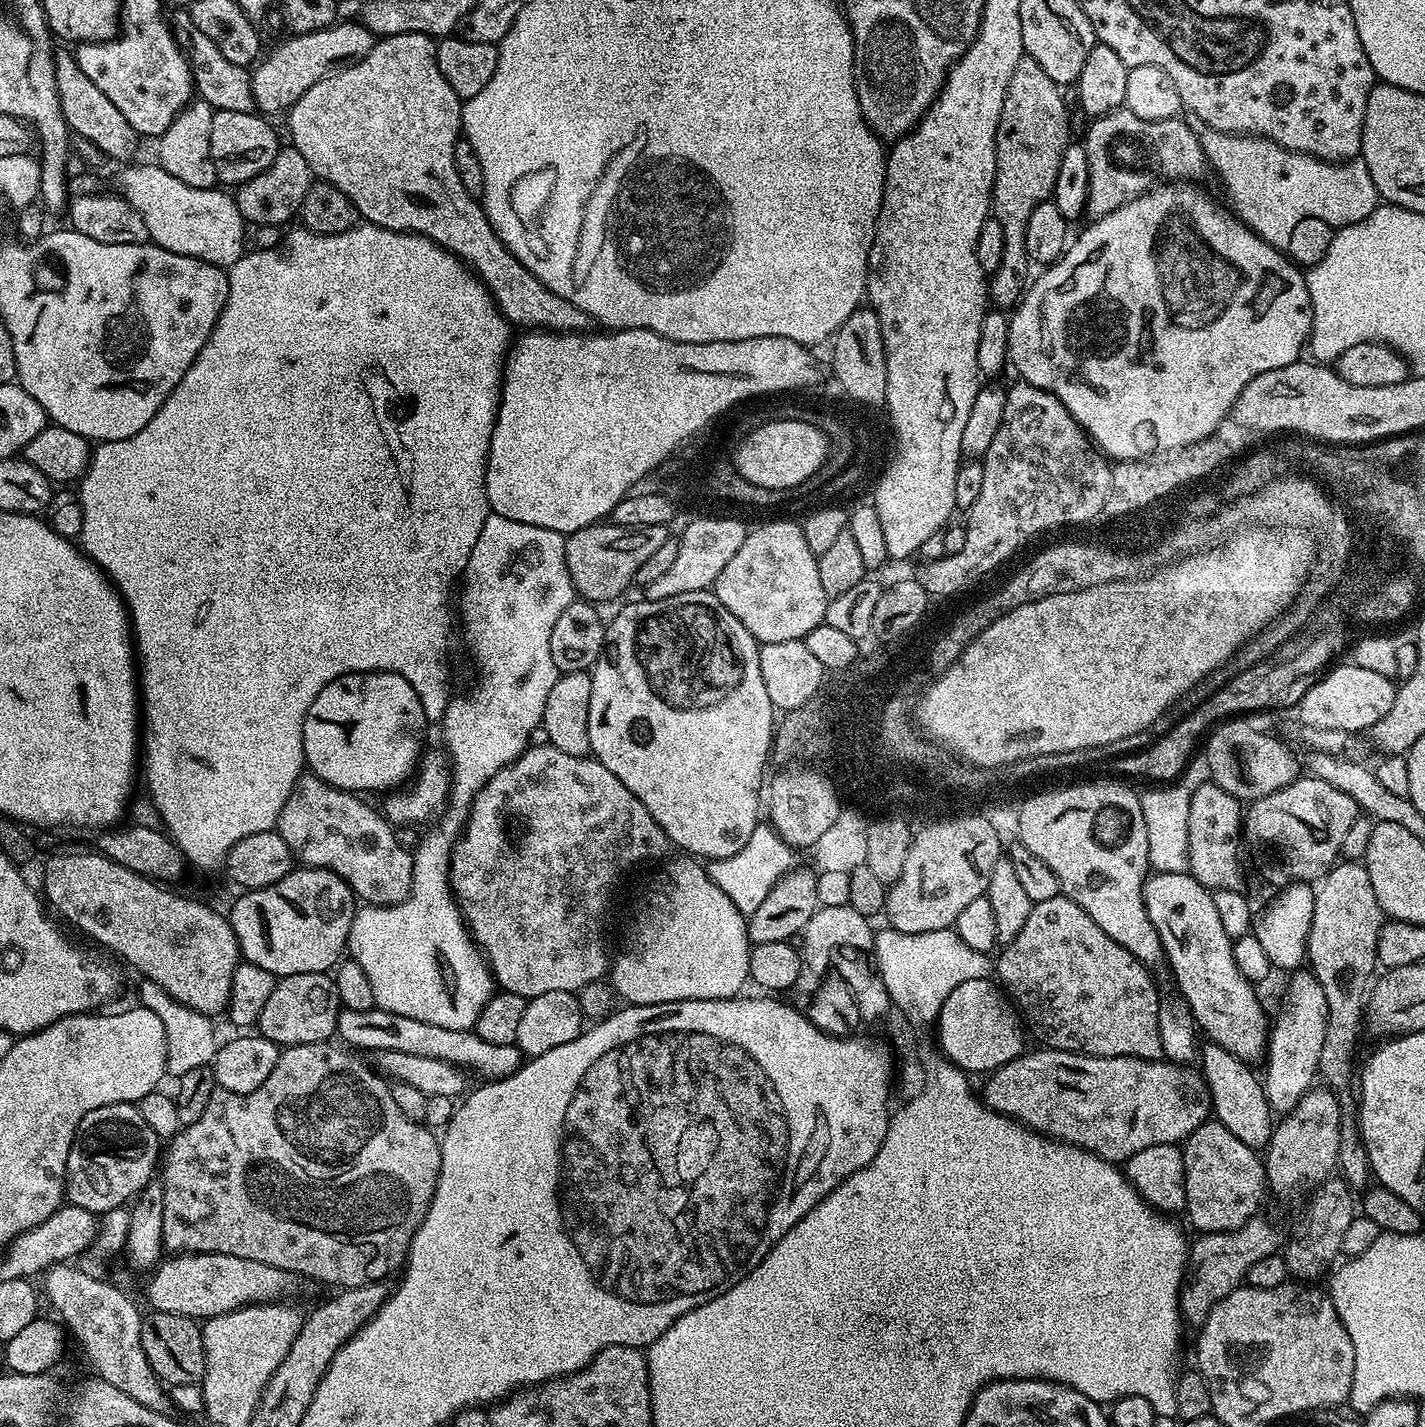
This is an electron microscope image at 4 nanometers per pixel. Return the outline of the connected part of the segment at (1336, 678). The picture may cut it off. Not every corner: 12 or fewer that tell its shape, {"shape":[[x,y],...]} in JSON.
{"shape":[[1347,662],[1300,700],[1322,730],[1371,730],[1396,697],[1393,678]]}

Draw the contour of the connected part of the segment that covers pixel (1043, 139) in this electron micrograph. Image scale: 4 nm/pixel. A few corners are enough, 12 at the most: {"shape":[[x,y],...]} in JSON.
{"shape":[[1027,54],[996,131],[991,215],[1002,263],[988,295],[1020,303],[1030,214],[1051,197],[1068,108]]}

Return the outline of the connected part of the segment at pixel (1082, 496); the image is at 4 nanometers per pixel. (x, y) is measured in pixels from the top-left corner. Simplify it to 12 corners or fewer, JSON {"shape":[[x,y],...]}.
{"shape":[[1006,390],[952,596],[1024,542],[1103,515],[1112,466],[1061,400]]}

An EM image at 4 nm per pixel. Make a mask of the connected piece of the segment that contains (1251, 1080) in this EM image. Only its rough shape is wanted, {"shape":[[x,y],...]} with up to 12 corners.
{"shape":[[1200,1050],[1215,1119],[1265,1149],[1274,1111],[1247,1061]]}

